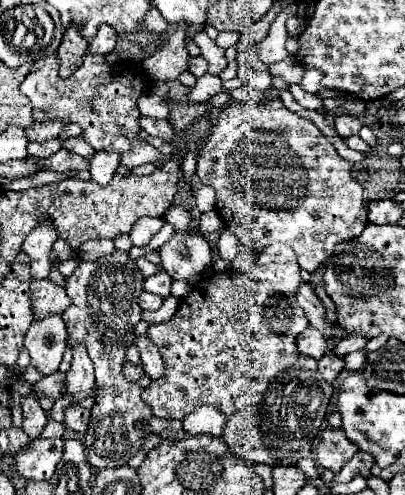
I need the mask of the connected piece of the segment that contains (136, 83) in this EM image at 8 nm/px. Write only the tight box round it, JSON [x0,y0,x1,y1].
[23,52,163,168]

